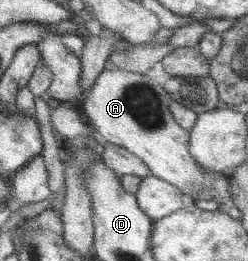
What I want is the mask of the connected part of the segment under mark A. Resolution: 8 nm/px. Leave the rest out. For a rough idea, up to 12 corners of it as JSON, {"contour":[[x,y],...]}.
{"contour":[[103,71],[84,93],[101,143],[184,197],[231,199],[228,176],[187,150],[156,81]]}

